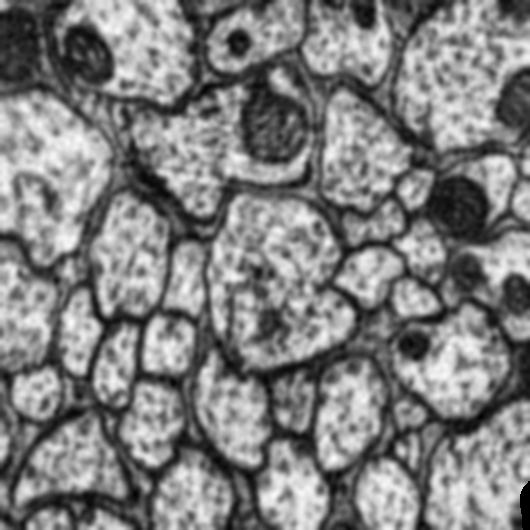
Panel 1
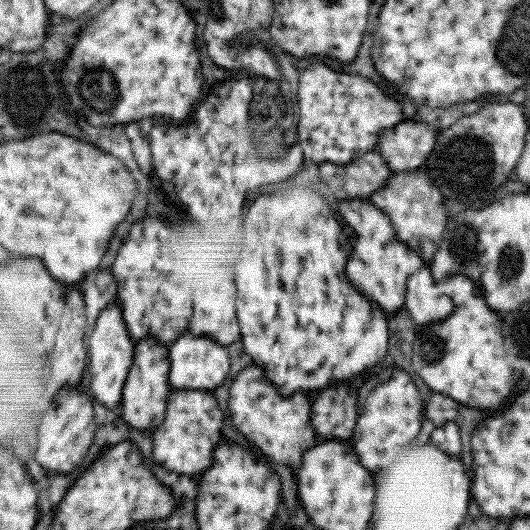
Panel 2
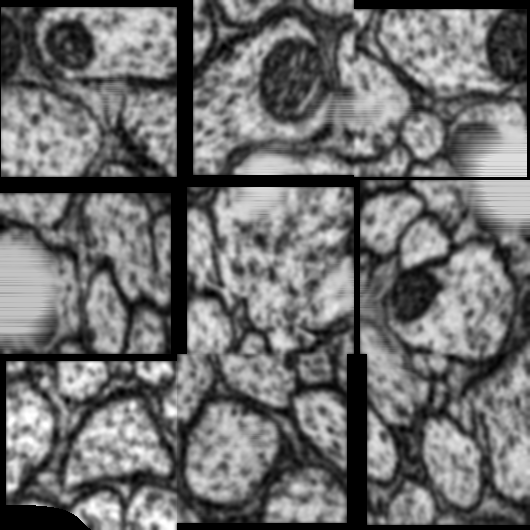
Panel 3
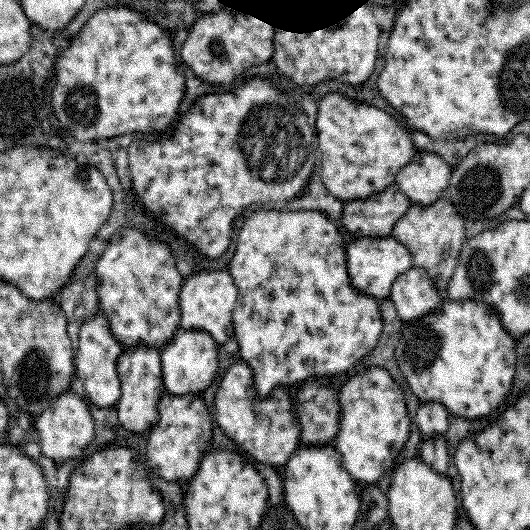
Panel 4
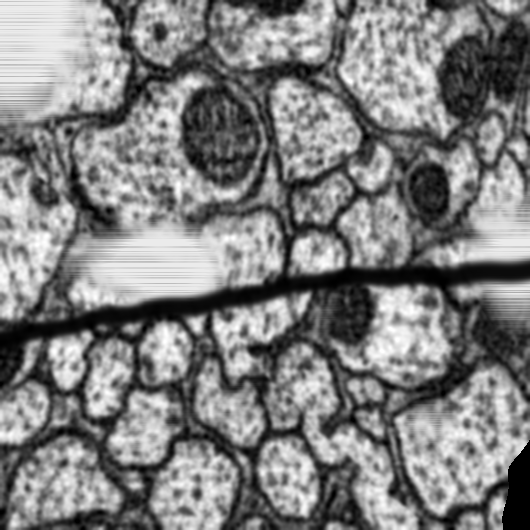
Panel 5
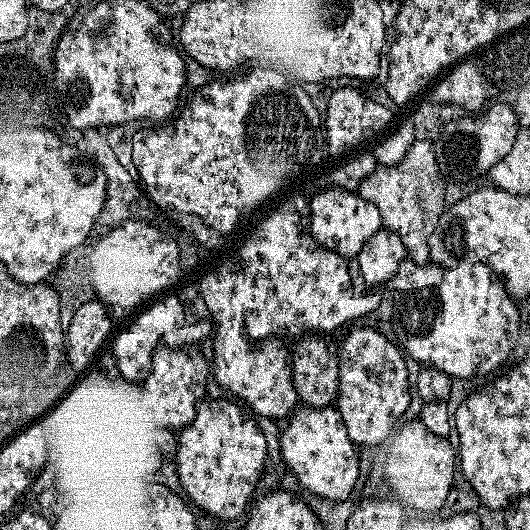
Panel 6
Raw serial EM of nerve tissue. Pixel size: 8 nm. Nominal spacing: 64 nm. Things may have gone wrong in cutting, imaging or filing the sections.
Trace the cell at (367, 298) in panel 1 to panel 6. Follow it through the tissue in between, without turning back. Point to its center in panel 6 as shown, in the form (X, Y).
(341, 221)

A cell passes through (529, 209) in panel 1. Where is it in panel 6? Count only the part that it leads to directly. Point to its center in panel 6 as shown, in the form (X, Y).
(522, 173)

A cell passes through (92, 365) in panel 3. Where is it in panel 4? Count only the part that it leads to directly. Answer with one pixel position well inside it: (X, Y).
(66, 428)

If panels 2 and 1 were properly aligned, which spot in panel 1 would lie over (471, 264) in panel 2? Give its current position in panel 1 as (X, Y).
(479, 288)

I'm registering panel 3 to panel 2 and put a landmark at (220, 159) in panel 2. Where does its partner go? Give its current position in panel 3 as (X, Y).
(214, 114)

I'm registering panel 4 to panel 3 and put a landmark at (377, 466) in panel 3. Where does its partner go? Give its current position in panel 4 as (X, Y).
(333, 528)

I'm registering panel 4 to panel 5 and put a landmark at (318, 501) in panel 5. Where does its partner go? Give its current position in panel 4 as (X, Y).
(353, 515)

